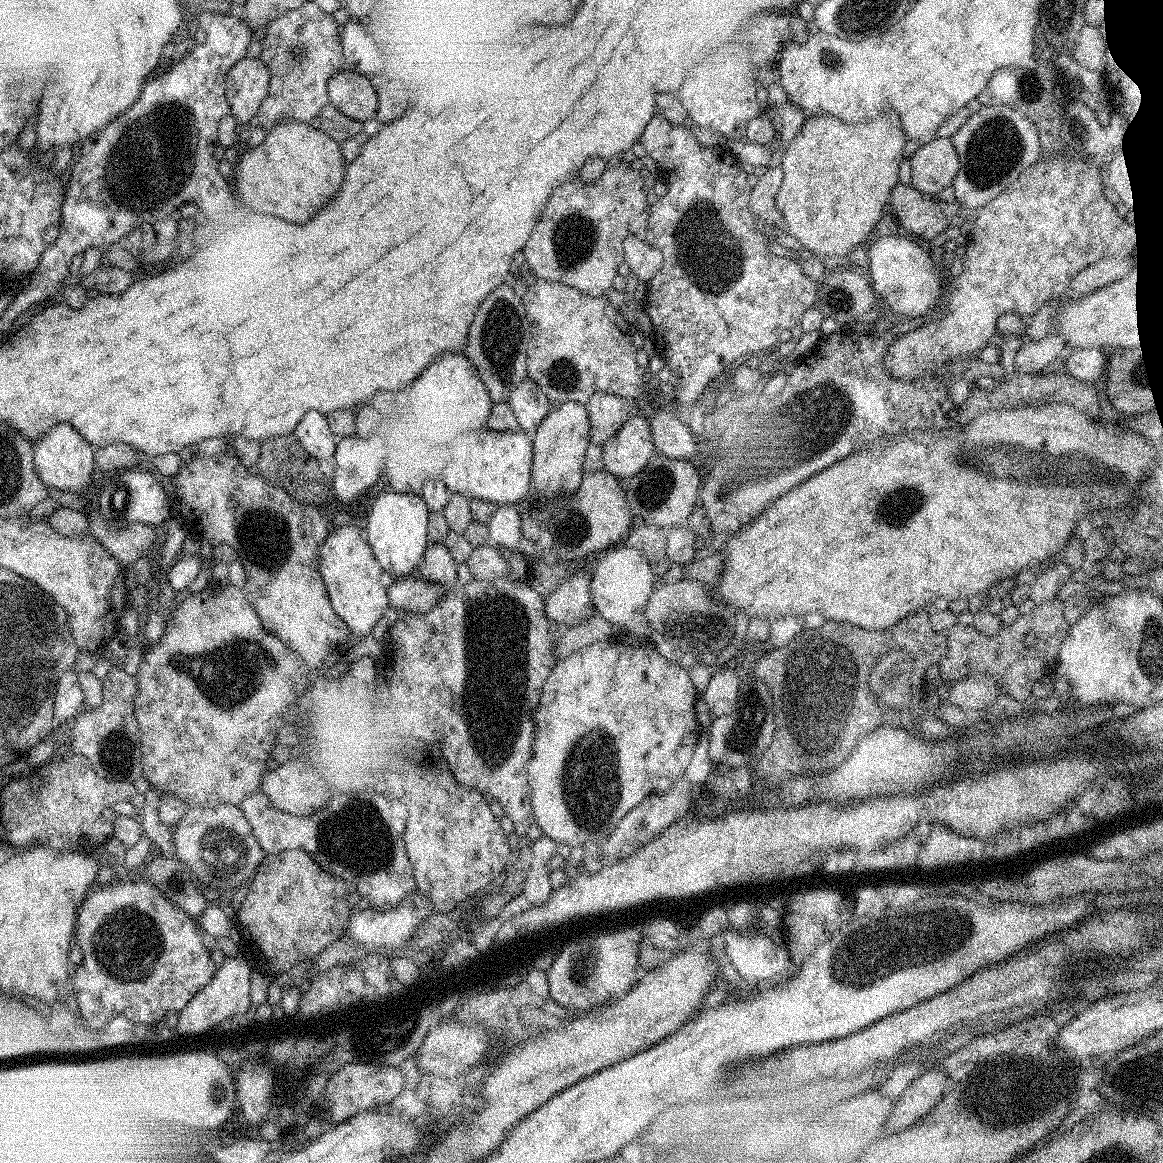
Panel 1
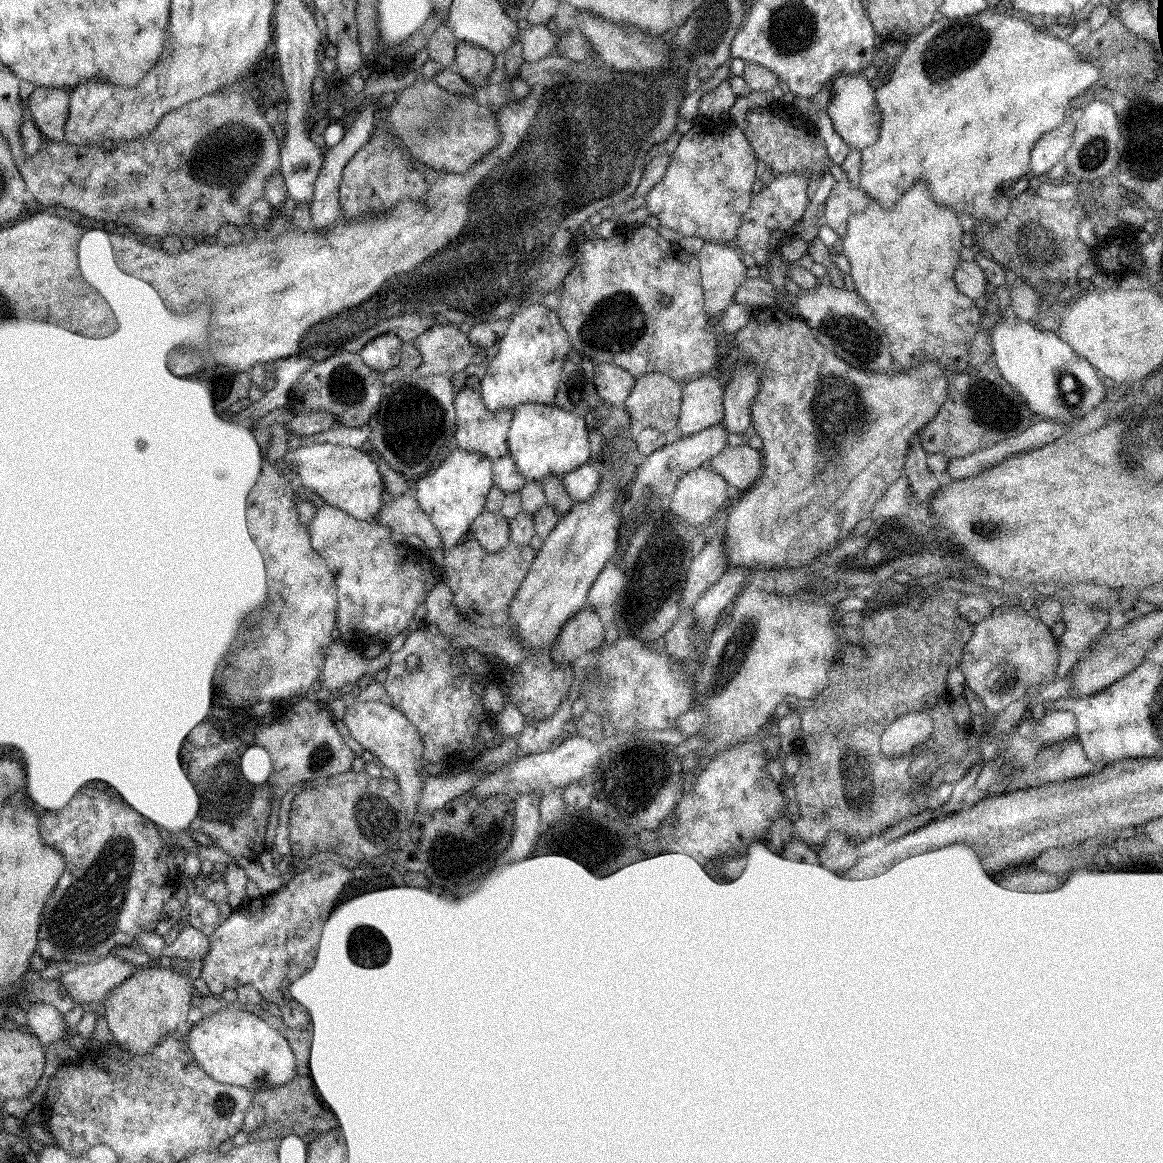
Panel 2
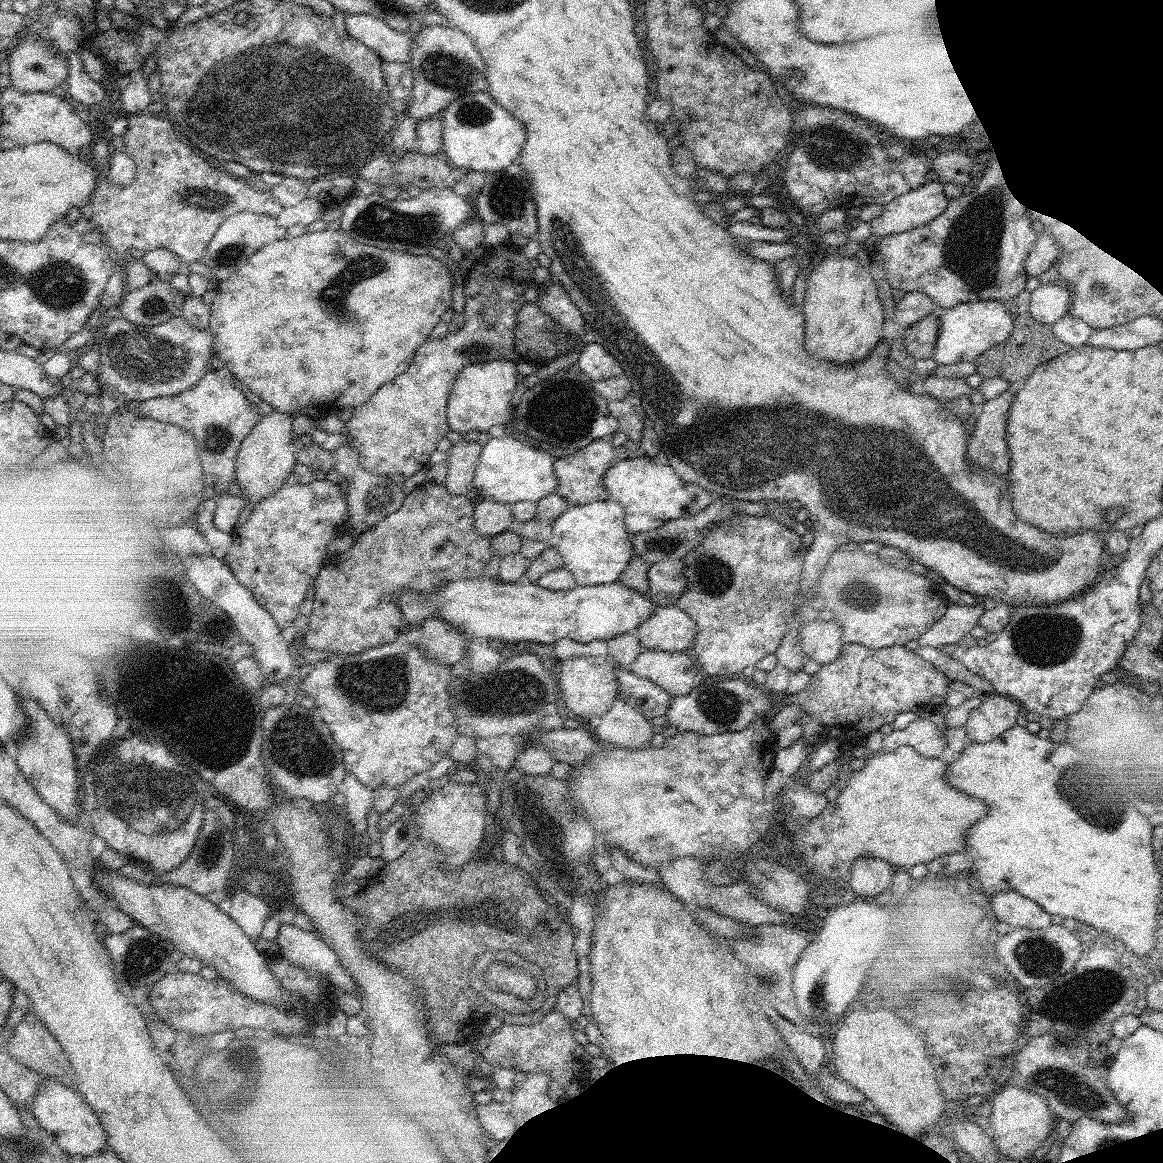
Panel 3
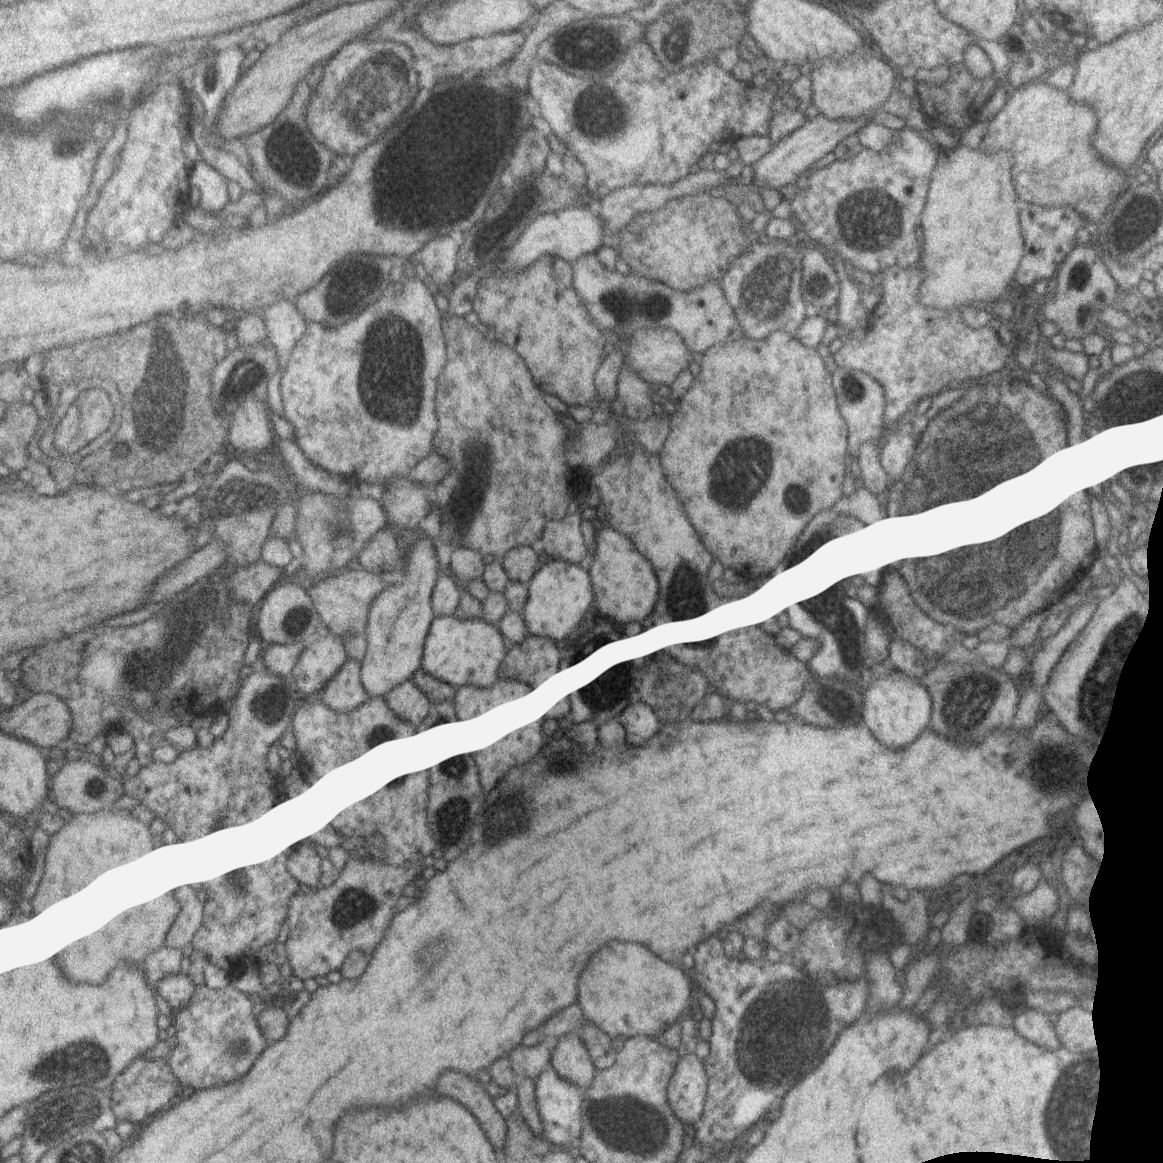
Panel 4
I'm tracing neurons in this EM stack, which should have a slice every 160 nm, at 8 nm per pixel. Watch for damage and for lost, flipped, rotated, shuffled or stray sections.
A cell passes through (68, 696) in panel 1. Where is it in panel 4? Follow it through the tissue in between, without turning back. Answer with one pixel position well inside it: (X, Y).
(894, 454)

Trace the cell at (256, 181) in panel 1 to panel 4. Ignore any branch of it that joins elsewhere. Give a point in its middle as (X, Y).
(624, 990)

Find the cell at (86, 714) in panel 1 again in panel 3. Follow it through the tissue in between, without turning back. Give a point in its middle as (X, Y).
(242, 235)

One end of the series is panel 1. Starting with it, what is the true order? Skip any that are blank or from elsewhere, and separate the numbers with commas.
1, 4, 3, 2

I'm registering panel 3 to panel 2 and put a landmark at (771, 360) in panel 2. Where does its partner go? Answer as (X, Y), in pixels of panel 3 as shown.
(729, 735)

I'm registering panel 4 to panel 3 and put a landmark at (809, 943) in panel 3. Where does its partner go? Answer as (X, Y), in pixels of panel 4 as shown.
(5, 701)

